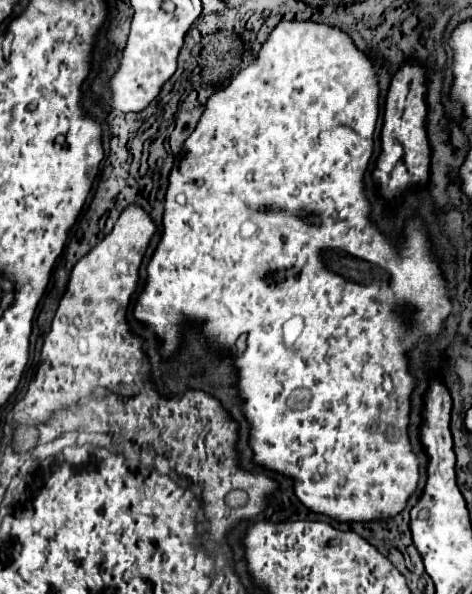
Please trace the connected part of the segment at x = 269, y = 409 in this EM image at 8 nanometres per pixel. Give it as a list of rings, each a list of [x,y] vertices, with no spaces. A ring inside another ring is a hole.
[[[280,21],[280,23],[276,25],[276,29],[270,33],[268,41],[262,45],[260,55],[256,57],[256,61],[254,61],[248,69],[240,71],[240,73],[232,79],[232,83],[230,83],[228,87],[224,87],[222,91],[214,93],[214,95],[208,99],[206,111],[204,111],[200,123],[196,125],[194,133],[186,139],[184,149],[182,149],[184,153],[182,153],[180,161],[174,165],[174,169],[172,169],[172,173],[170,173],[170,187],[168,187],[166,203],[164,203],[164,207],[166,207],[166,211],[164,211],[164,235],[162,235],[162,239],[160,239],[160,243],[158,243],[158,247],[156,247],[152,259],[150,259],[146,287],[144,287],[144,291],[140,293],[140,297],[138,297],[138,301],[136,301],[136,307],[134,307],[134,317],[136,317],[138,321],[144,321],[146,325],[150,325],[150,327],[156,331],[156,335],[158,335],[158,337],[162,339],[162,343],[164,343],[166,353],[172,353],[172,351],[180,345],[180,321],[182,321],[182,315],[184,315],[184,317],[190,317],[190,319],[200,319],[200,321],[204,323],[204,335],[206,335],[208,339],[218,341],[220,345],[228,345],[228,347],[236,349],[236,355],[238,355],[236,365],[238,365],[238,375],[240,375],[240,385],[238,385],[238,387],[240,387],[240,397],[244,399],[244,415],[248,417],[250,427],[252,427],[252,431],[250,431],[250,445],[252,445],[252,451],[254,451],[254,455],[256,455],[254,461],[256,461],[258,465],[264,465],[264,467],[274,469],[274,471],[278,471],[278,473],[290,475],[290,477],[296,481],[296,483],[294,483],[294,493],[296,493],[296,497],[298,497],[310,511],[326,513],[328,517],[338,519],[338,521],[370,521],[370,519],[380,519],[380,517],[394,517],[396,513],[400,513],[400,511],[404,509],[406,499],[416,491],[416,485],[418,485],[418,459],[416,459],[416,455],[412,453],[412,447],[410,447],[410,441],[408,441],[408,431],[406,431],[406,427],[408,427],[408,413],[410,413],[410,393],[412,393],[412,389],[414,389],[414,379],[408,375],[406,351],[416,343],[418,337],[442,333],[444,319],[452,313],[452,303],[450,303],[450,299],[446,297],[446,281],[442,279],[438,265],[436,265],[436,263],[432,261],[432,257],[430,257],[430,243],[428,243],[428,239],[426,239],[426,233],[424,233],[424,229],[422,229],[422,223],[420,223],[420,221],[410,223],[410,225],[406,227],[406,233],[404,233],[404,235],[406,235],[404,247],[402,247],[402,249],[394,249],[394,245],[392,245],[384,235],[380,235],[380,231],[366,219],[366,217],[368,217],[368,211],[370,211],[370,203],[368,203],[368,199],[364,197],[362,177],[364,177],[366,167],[368,167],[368,161],[370,161],[370,157],[372,157],[372,133],[374,133],[374,127],[376,127],[376,119],[378,119],[378,83],[376,83],[376,73],[374,73],[374,67],[372,67],[370,59],[368,59],[362,51],[358,51],[358,49],[354,47],[352,39],[350,39],[344,31],[340,31],[340,29],[336,29],[336,27],[330,27],[330,25],[324,25],[324,23],[312,23],[312,21]],[[266,277],[276,277],[276,281],[268,285],[268,283],[264,281]],[[402,303],[410,303],[410,305],[418,311],[418,313],[414,313],[414,325],[412,325],[412,327],[410,327],[408,323],[400,321],[400,317],[396,315],[396,307],[402,305]],[[294,315],[302,315],[302,317],[304,317],[304,331],[302,331],[300,339],[298,339],[292,347],[286,347],[286,345],[284,345],[284,337],[282,337],[282,325],[284,325],[286,319],[290,319],[290,317],[294,317]]]

